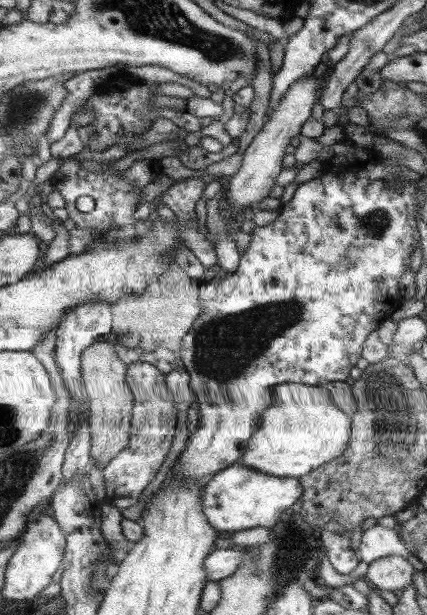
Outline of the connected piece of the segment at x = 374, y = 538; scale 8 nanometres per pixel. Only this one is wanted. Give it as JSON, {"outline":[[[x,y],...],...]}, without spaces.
{"outline":[[[375,524],[362,531],[362,538],[357,549],[360,562],[370,564],[382,557],[400,556],[410,560],[410,554],[405,548],[397,528],[387,529]]]}

